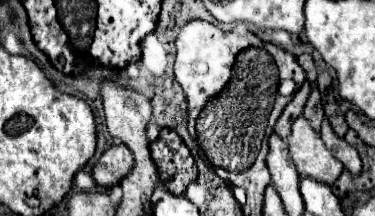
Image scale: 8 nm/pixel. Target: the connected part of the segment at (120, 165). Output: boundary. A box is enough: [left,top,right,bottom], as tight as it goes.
[92,144,134,190]

